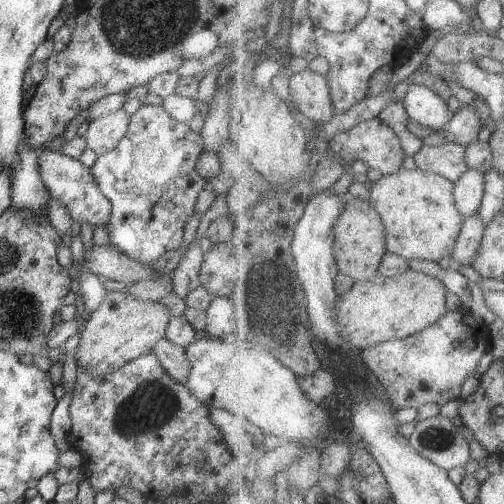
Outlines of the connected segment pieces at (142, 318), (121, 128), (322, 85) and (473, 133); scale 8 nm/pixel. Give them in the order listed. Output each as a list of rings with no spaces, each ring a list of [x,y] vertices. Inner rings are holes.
[[[125,290],[107,291],[103,303],[90,314],[85,328],[78,332],[80,342],[75,355],[78,369],[86,369],[100,376],[152,352],[153,346],[165,338],[171,317],[160,301],[137,299]]]
[[[120,109],[90,122],[89,130],[83,135],[87,148],[93,150],[98,157],[114,150],[127,133],[130,117]]]
[[[306,68],[301,73],[294,73],[290,78],[292,102],[303,116],[316,123],[324,124],[334,118],[335,102],[328,75]]]
[[[470,106],[462,107],[451,124],[444,130],[448,141],[454,141],[461,145],[468,146],[470,143],[478,141],[480,132],[485,127],[481,114],[473,110]]]

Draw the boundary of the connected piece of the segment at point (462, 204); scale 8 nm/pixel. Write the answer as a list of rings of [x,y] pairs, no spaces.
[[[469,167],[465,175],[457,182],[455,195],[460,210],[469,219],[481,210],[486,192],[487,173],[477,168]]]

